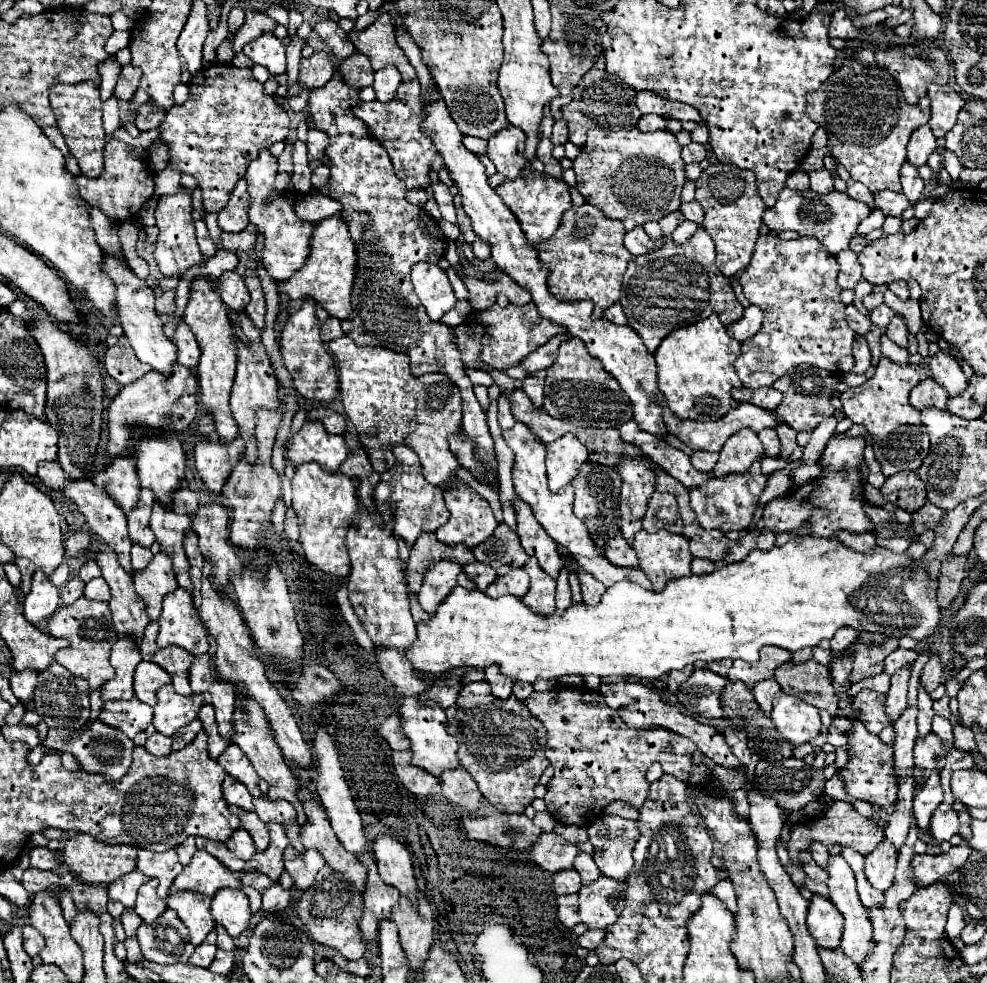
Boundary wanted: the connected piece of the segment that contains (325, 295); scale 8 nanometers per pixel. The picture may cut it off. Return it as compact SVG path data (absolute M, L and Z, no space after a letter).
M335 214L331 218L321 220L321 226L317 226L317 230L313 230L311 254L309 254L307 264L301 270L297 270L287 282L279 284L277 290L287 294L293 300L311 296L331 316L345 320L353 314L351 292L353 292L355 274L357 274L357 246L355 246L355 240L349 236L349 230L347 230L341 214Z

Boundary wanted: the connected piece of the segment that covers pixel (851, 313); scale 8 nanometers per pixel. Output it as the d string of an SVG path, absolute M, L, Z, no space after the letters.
M853 304L847 306L847 322L859 336L867 336L871 332L871 328L873 328L869 316L863 316Z

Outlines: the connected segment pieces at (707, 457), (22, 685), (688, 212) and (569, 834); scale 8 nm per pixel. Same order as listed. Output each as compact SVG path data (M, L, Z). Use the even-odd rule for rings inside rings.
M693 452L691 456L691 464L699 470L699 472L711 472L713 466L719 460L719 452Z
M23 670L21 674L13 674L13 678L9 682L11 682L11 690L19 698L19 702L23 702L25 706L31 704L33 692L37 688L37 672L35 670Z
M698 202L682 203L679 209L685 218L689 221L695 222L699 225L702 224L704 218L704 212ZM686 204L686 209L685 205ZM689 207L689 209L687 209Z
M561 822L555 826L555 832L557 834L561 834L567 842L571 842L571 844L579 844L579 842L587 842L587 830L585 828L581 828L581 826L563 826Z

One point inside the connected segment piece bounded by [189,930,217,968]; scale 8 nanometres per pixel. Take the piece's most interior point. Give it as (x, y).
(203, 956)

